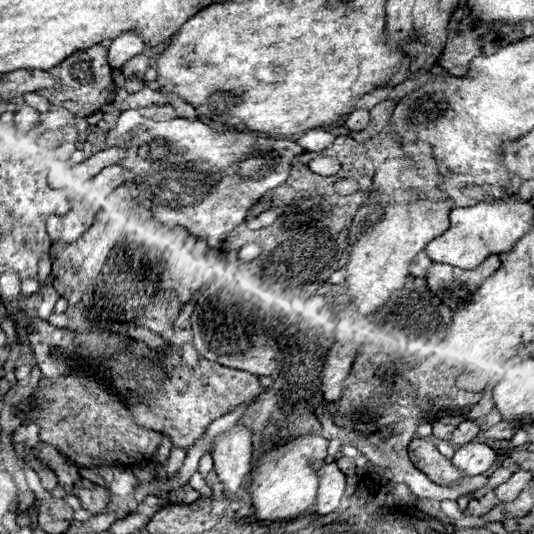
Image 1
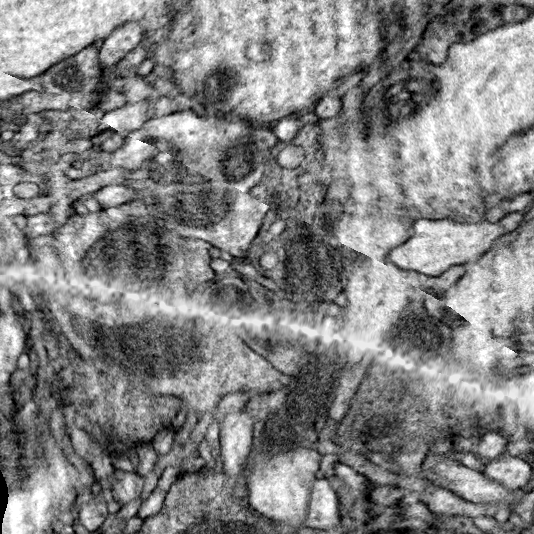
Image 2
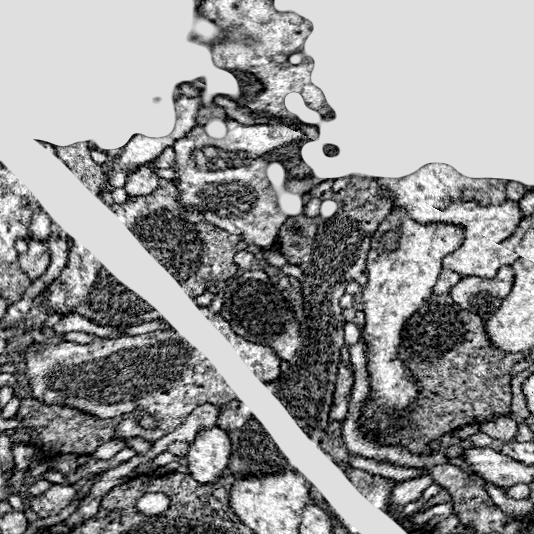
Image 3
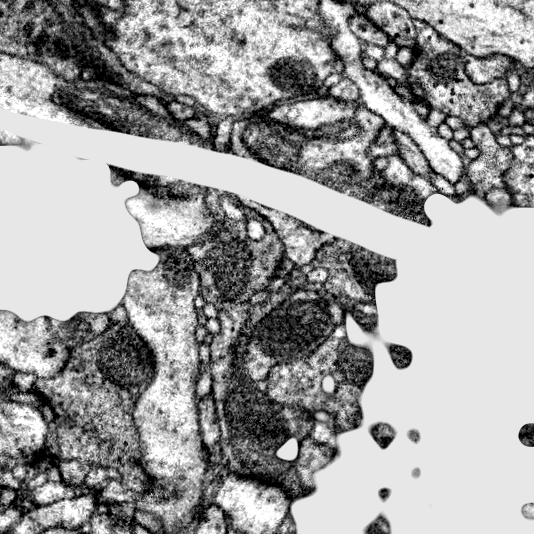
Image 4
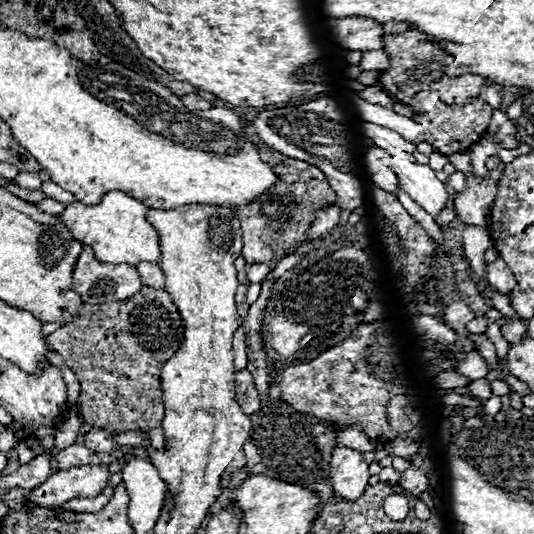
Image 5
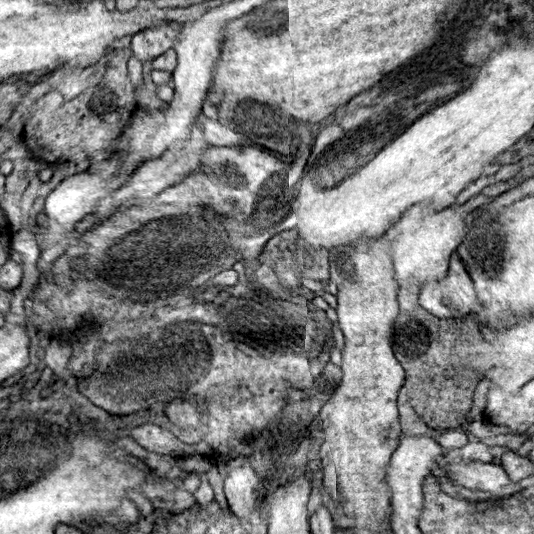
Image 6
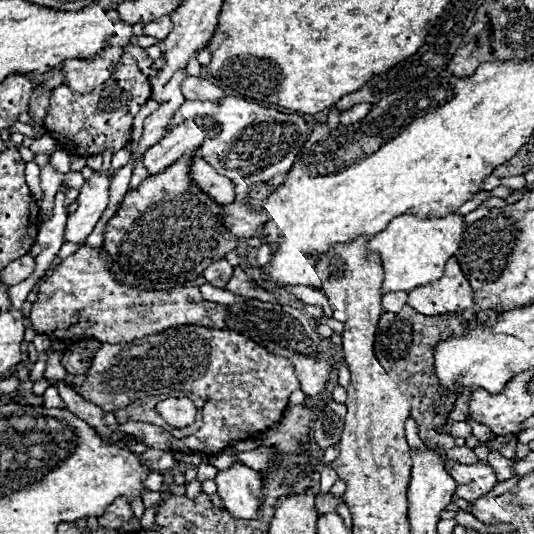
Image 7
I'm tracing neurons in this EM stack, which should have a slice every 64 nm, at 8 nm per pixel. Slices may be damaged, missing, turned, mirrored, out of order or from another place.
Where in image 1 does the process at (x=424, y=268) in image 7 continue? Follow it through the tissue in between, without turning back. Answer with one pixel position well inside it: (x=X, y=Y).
(x=492, y=227)

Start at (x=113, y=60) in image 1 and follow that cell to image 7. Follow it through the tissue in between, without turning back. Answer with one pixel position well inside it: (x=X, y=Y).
(x=158, y=2)

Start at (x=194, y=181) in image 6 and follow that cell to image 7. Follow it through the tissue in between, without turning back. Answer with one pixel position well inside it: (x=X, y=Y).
(x=218, y=186)

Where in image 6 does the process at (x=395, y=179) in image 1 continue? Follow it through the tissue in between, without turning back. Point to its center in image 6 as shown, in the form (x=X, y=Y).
(x=359, y=425)

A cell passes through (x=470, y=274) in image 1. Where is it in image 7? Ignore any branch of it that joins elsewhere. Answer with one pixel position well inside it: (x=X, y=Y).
(x=453, y=293)

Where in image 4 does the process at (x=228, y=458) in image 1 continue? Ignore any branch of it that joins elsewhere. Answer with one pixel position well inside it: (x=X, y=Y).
(x=314, y=461)

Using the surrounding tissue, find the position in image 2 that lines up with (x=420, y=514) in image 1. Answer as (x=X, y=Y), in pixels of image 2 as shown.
(x=444, y=533)

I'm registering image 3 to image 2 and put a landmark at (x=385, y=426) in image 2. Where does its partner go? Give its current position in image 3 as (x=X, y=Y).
(x=394, y=417)

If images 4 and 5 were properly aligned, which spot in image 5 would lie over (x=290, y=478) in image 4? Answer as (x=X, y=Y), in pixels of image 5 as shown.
(x=326, y=476)

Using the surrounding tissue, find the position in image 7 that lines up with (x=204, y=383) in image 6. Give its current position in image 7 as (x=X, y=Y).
(x=201, y=384)

